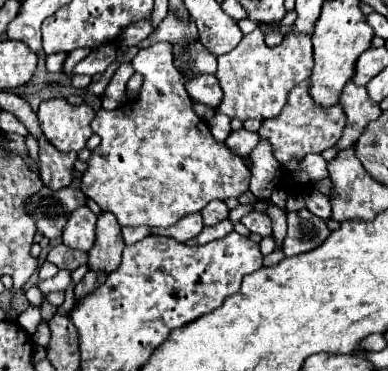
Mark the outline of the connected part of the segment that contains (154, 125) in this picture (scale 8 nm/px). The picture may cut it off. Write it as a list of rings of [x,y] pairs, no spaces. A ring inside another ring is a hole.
[[[158,41],[140,49],[132,59],[132,67],[144,77],[138,99],[132,105],[124,105],[114,111],[100,109],[92,121],[92,131],[102,137],[102,143],[92,151],[88,169],[82,175],[80,189],[86,197],[94,199],[102,209],[114,213],[120,225],[170,227],[180,217],[202,211],[202,207],[214,199],[226,201],[246,193],[250,185],[250,169],[226,145],[216,141],[204,119],[196,115],[192,99],[184,89],[182,75],[174,67],[172,45],[168,41]]]

